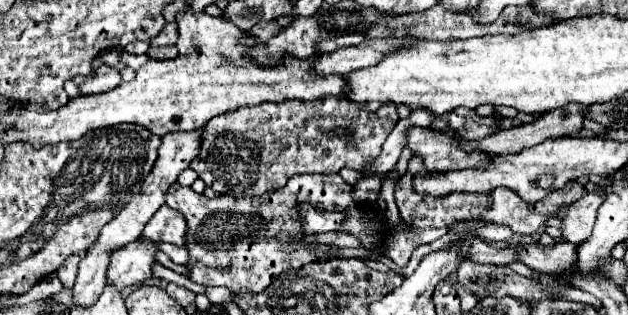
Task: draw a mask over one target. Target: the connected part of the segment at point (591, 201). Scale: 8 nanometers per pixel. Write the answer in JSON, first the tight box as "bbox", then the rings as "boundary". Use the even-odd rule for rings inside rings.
{"bbox":[562,193,604,245],"boundary":[[[588,193],[586,197],[578,199],[576,203],[572,203],[566,211],[566,215],[562,217],[562,239],[574,245],[580,245],[582,241],[586,241],[592,233],[594,221],[596,221],[596,211],[602,205],[604,197],[596,195],[596,193]]]}

